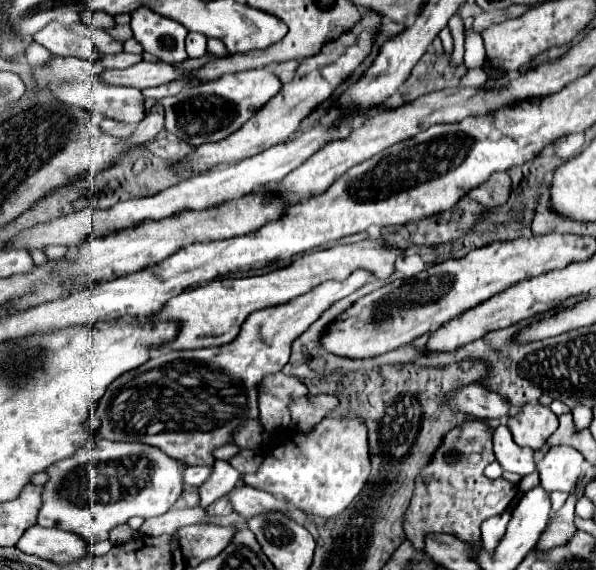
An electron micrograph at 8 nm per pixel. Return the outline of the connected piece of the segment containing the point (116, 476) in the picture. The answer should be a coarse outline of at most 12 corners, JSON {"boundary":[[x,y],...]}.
{"boundary":[[93,438],[49,466],[37,524],[107,540],[165,514],[185,466]]}

